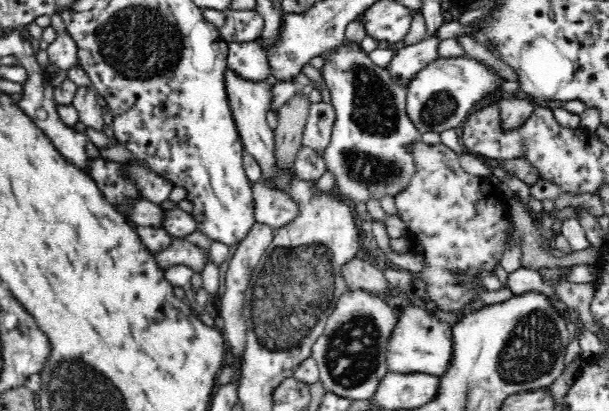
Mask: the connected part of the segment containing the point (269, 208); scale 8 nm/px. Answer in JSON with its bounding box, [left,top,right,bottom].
[252,180,299,230]

